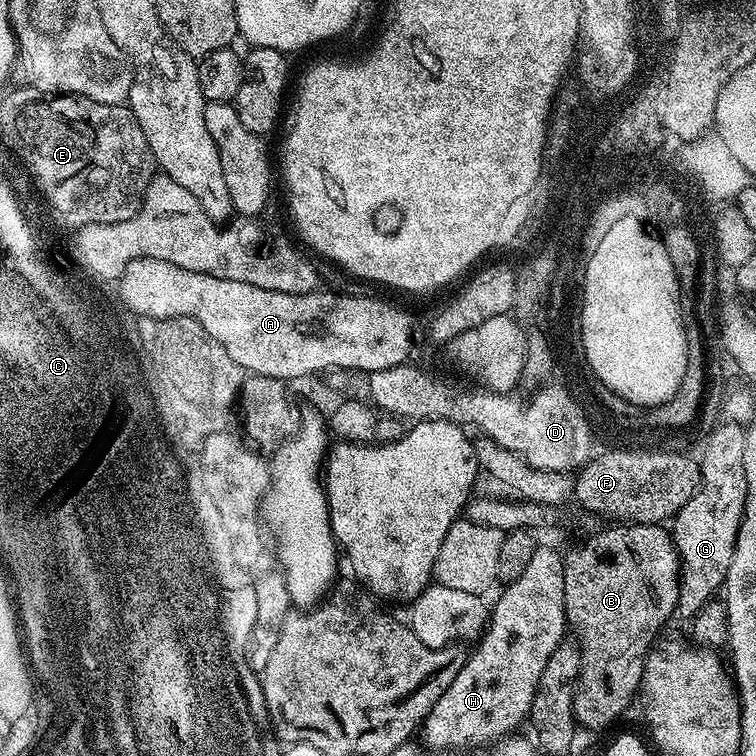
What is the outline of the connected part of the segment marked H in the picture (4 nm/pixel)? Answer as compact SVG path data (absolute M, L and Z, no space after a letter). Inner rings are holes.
M537 546L534 550L533 556L530 558L530 566L526 566L526 570L522 570L522 574L518 574L518 578L513 584L507 585L503 589L504 593L496 600L496 605L493 603L490 608L490 615L488 617L488 626L484 630L483 636L480 637L478 643L475 645L476 649L471 649L468 652L468 660L462 666L462 670L458 670L458 678L454 678L454 682L450 682L450 686L446 690L446 694L442 694L442 698L438 698L438 702L430 710L430 714L424 719L422 725L422 736L424 732L423 743L427 747L437 750L443 748L465 748L471 750L477 746L491 746L498 741L503 740L504 737L513 735L517 731L516 728L520 723L529 719L532 711L532 703L536 697L536 691L540 685L542 678L542 670L546 670L546 662L550 662L550 658L554 654L554 650L558 650L558 646L565 643L566 636L566 621L564 619L564 558L558 551L555 552L552 548L544 548L544 546Z

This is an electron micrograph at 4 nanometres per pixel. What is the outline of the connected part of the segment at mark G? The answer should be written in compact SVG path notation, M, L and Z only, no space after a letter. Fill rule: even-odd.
M723 422L712 432L708 440L708 449L700 461L700 491L694 499L677 512L670 524L672 543L676 545L676 552L680 555L680 597L677 609L679 615L687 618L695 617L713 599L712 596L724 587L724 579L730 570L730 558L734 558L736 539L740 523L744 517L746 506L746 474L742 470L742 450L744 449L745 429L739 423Z

